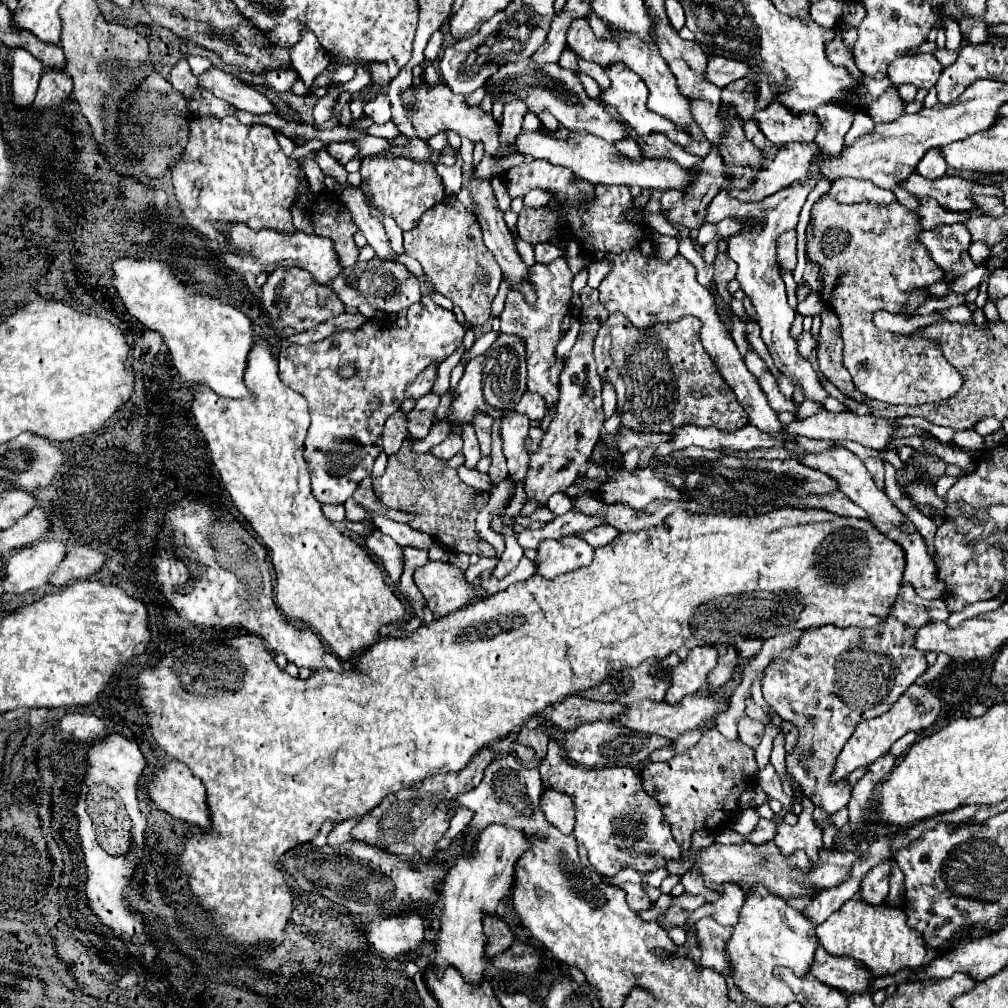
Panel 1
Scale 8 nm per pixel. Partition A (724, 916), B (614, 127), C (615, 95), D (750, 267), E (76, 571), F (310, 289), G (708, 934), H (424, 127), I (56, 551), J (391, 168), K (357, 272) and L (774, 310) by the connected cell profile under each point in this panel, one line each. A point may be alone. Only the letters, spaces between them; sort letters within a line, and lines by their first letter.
A
B
C
D L
E
F
G
H
I
J
K

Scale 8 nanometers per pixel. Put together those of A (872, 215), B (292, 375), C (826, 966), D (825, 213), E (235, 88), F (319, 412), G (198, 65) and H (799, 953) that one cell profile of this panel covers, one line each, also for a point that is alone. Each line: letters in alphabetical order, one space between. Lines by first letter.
A D
B F
C
E
G
H

